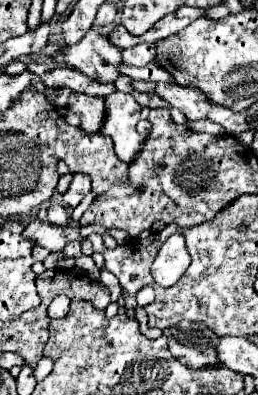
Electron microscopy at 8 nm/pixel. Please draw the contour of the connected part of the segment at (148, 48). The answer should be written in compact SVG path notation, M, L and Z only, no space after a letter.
M137 44L133 48L127 48L121 52L123 56L123 64L129 64L129 66L145 66L149 64L153 58L155 58L155 48L153 44Z

